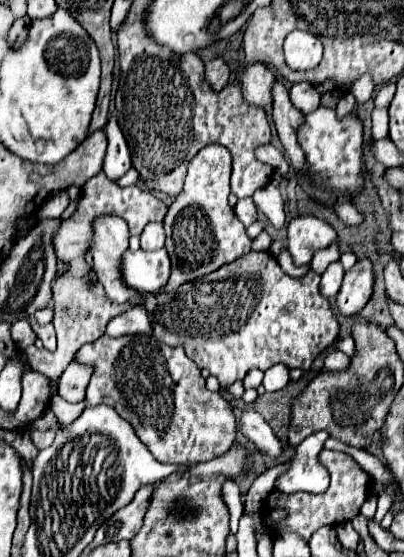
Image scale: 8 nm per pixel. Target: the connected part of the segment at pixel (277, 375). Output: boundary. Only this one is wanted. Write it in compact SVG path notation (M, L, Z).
M276 365L276 367L270 367L270 371L264 373L264 389L266 391L280 391L282 387L288 385L288 367L284 365Z

